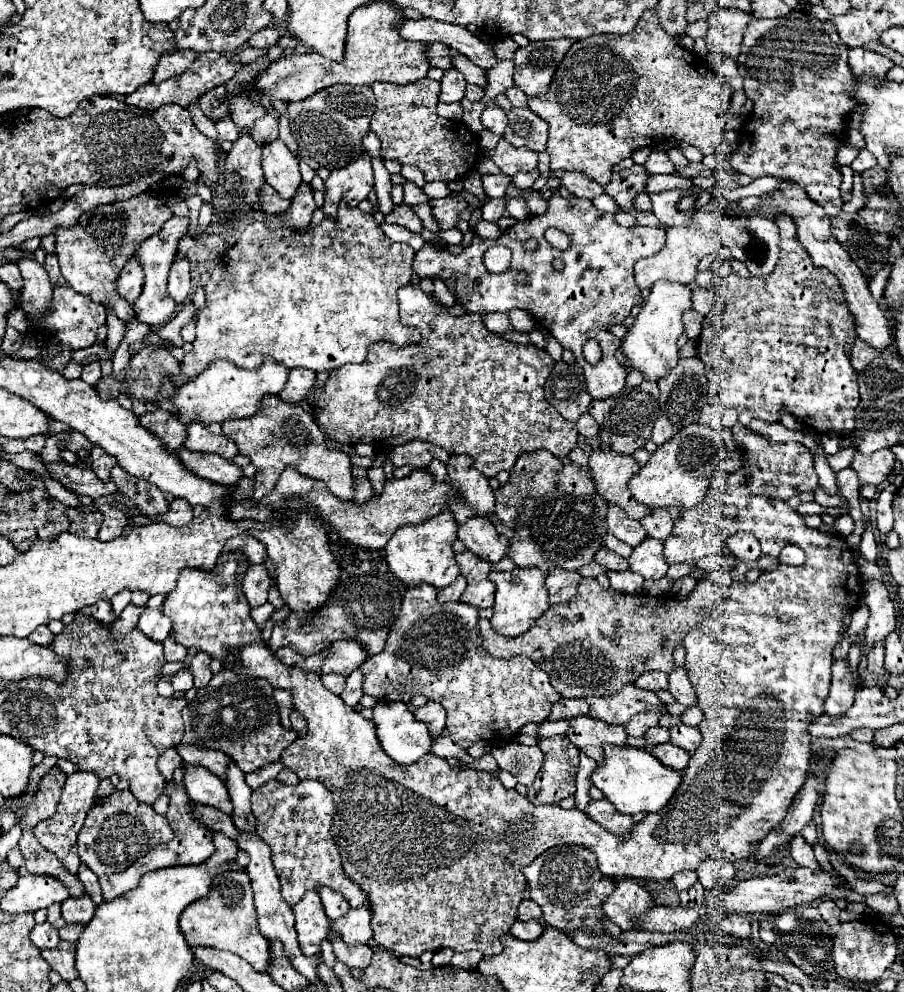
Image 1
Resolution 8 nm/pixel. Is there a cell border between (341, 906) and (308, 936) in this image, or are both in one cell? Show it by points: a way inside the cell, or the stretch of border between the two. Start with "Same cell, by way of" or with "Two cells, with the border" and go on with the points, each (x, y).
Two cells, with the border (317, 889), (317, 892), (321, 897), (323, 910), (325, 911), (327, 918), (330, 919), (331, 924)

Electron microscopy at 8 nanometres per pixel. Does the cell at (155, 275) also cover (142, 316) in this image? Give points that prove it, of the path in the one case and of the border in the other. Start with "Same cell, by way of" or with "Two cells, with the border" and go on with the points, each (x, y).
Same cell, by way of (149, 296)

